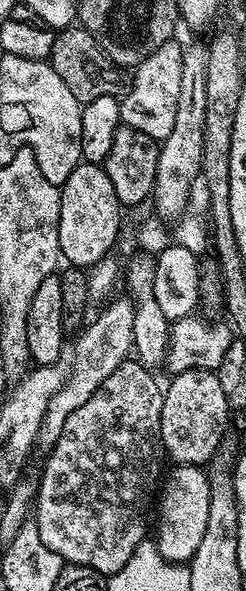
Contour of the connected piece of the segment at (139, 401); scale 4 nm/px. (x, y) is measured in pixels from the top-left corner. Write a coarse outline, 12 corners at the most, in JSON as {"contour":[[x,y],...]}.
{"contour":[[122,362],[66,419],[34,520],[111,575],[149,536],[164,389]]}

